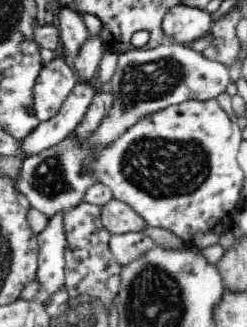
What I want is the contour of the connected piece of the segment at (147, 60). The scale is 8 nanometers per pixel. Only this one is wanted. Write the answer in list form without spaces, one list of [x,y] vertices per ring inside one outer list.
[[[165,43],[153,50],[128,50],[117,53],[117,56],[117,66],[111,81],[113,99],[94,132],[83,138],[75,130],[58,145],[23,160],[18,189],[28,197],[31,208],[38,210],[47,222],[56,214],[76,208],[84,201],[86,190],[99,183],[98,173],[93,170],[98,153],[113,146],[132,126],[150,114],[166,110],[168,106],[216,99],[216,96],[226,92],[231,81],[228,67],[202,57],[200,52],[187,45]]]

